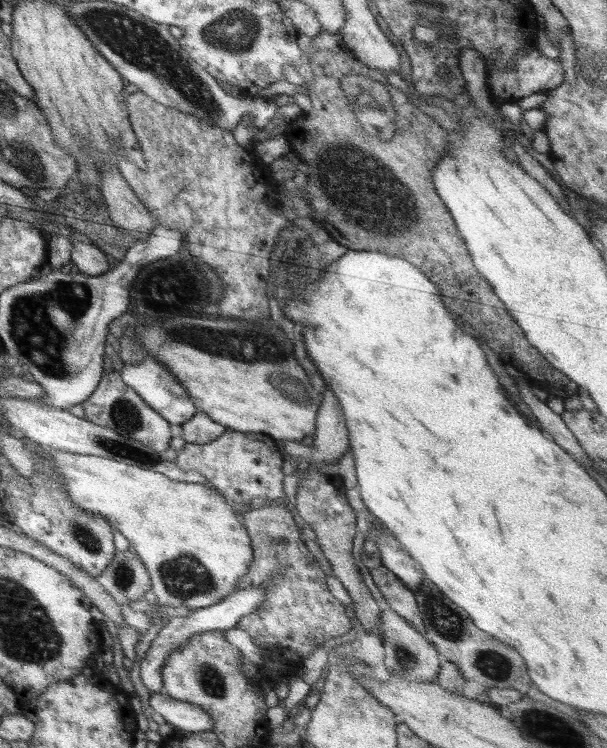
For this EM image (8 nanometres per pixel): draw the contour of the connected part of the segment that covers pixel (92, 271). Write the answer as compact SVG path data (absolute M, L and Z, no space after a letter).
M74 238L71 250L71 262L72 264L76 264L79 272L88 275L100 275L105 273L106 271L110 270L114 264L114 261L112 261L110 256L102 251L95 242L83 238Z

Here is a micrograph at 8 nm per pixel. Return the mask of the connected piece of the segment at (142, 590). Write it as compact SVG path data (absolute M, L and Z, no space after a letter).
M116 550L112 562L95 579L120 606L130 606L132 602L144 599L144 594L151 590L151 578L144 563L128 550Z

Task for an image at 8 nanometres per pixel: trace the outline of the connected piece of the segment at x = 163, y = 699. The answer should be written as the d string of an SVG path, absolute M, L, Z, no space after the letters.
M150 693L149 706L182 732L204 732L213 730L213 720L206 710L199 706L172 698L164 693Z

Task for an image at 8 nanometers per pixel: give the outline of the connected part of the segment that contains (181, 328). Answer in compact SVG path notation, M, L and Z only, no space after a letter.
M178 316L178 318L168 317L161 321L149 325L137 326L135 328L137 339L142 344L144 352L150 357L154 357L158 363L162 363L166 369L170 370L170 373L174 375L174 378L178 379L178 383L184 386L184 390L188 391L188 397L196 406L198 413L208 415L212 421L228 427L228 429L234 431L240 431L245 433L266 433L274 438L277 442L281 442L284 439L290 441L301 442L305 436L310 436L316 431L316 418L317 410L320 410L321 400L323 396L317 394L308 379L308 373L306 370L300 367L296 357L294 357L294 345L285 338L284 332L280 330L274 323L271 317L269 318L220 318L218 320L208 320L208 318L188 318L188 316Z

